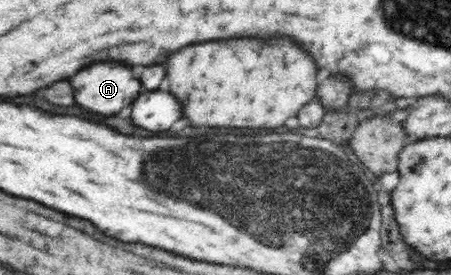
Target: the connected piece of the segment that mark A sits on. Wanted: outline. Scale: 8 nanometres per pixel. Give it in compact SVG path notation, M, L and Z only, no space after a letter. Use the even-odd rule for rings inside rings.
M112 61L94 63L94 65L82 69L82 73L76 73L74 77L70 77L70 83L74 87L76 103L80 107L84 107L86 111L94 111L94 113L102 113L102 115L118 113L122 107L130 105L140 93L140 81L132 75L130 67L112 63Z

